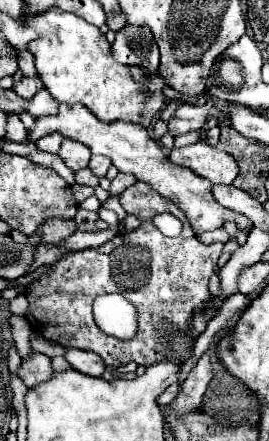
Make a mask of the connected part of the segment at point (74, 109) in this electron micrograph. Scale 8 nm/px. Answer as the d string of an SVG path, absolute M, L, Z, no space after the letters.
M59 103L57 115L45 115L41 119L35 119L33 127L27 129L27 139L31 143L37 143L41 137L51 135L51 133L59 133L65 139L79 141L79 143L87 145L91 149L91 153L101 153L101 155L111 157L113 165L121 173L133 173L139 181L153 187L153 191L157 191L161 197L169 199L171 203L177 203L177 207L181 207L181 211L185 211L185 215L187 215L187 219L189 219L195 233L221 229L225 225L225 221L233 221L237 225L237 229L245 231L245 233L249 233L253 229L253 223L245 215L229 211L229 209L221 207L213 199L211 181L207 181L207 179L203 179L199 175L193 175L185 167L179 167L179 165L171 163L165 149L161 149L159 143L153 137L149 137L147 129L143 129L141 125L125 123L125 121L103 123L87 107L81 107L79 103L77 105Z

